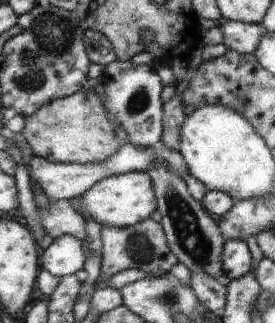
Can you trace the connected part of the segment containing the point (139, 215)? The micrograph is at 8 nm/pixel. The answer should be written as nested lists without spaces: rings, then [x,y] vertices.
[[[131,172],[106,177],[90,187],[81,197],[84,217],[91,217],[99,224],[129,227],[149,220],[157,211],[157,199],[152,177],[144,172]]]

